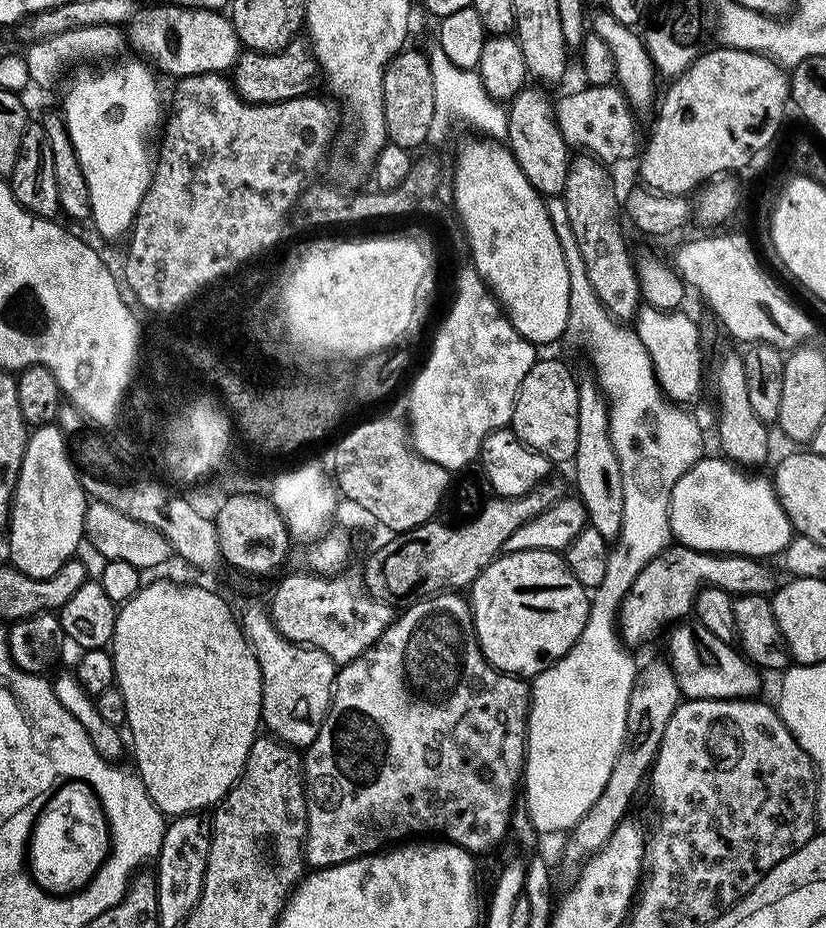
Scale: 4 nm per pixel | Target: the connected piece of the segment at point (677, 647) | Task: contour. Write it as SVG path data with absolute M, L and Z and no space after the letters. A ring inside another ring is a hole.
M682 622L673 625L668 636L668 662L679 684L680 693L691 700L751 699L760 688L761 673L727 641L701 624Z

